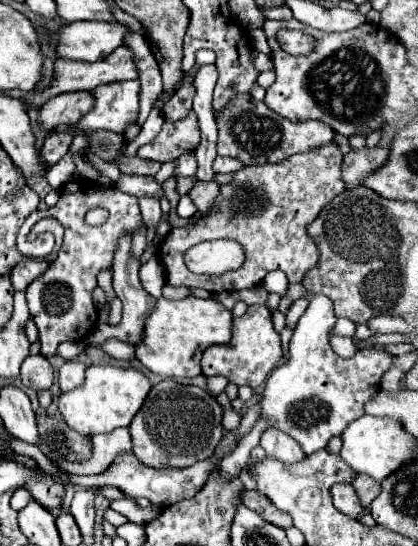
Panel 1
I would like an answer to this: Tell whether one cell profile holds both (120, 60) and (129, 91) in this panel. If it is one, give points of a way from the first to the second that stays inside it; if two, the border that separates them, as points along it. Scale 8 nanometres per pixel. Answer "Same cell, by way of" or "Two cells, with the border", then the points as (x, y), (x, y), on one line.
Two cells, with the border (91, 92), (95, 87), (107, 83), (114, 83), (117, 81), (138, 80)

